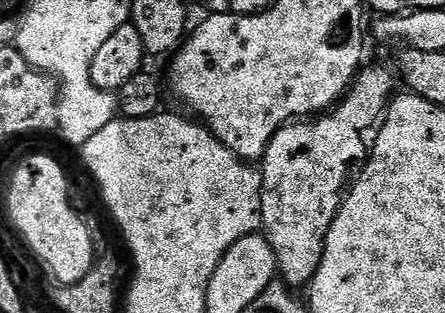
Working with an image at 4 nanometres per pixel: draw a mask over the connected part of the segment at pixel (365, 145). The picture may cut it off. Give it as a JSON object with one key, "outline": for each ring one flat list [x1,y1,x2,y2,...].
{"outline":[[364,65,355,75,355,81,351,83,347,93,343,95,338,104,310,120,296,120,283,126,275,133,271,143,267,145,267,150,261,159,263,176,263,191,261,192,263,224,261,230,275,253,278,277,288,287,303,286,303,288,307,288,311,285,313,276,321,264,329,228,345,201,345,191,348,189,349,179,352,177,351,165,354,162,366,163,369,157,369,139,376,127,380,125,389,105,389,99,396,93,397,78,392,71,391,74,383,66]]}

